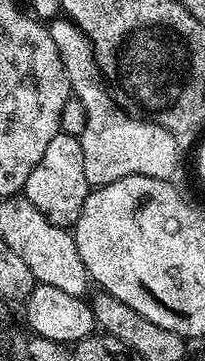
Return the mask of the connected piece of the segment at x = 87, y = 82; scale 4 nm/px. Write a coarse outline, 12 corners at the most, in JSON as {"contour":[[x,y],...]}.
{"contour":[[48,20],[70,92],[83,101],[90,188],[172,180],[178,136],[122,107],[91,41]]}

